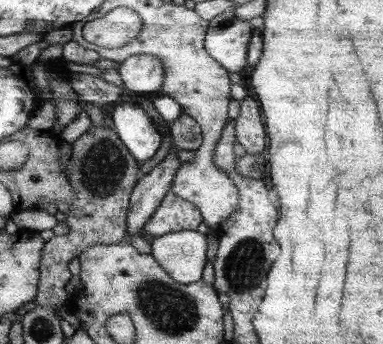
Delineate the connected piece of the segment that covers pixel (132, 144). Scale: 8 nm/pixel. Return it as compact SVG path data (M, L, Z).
M121 101L113 111L113 123L117 135L141 165L163 145L163 127L159 127L137 103Z

